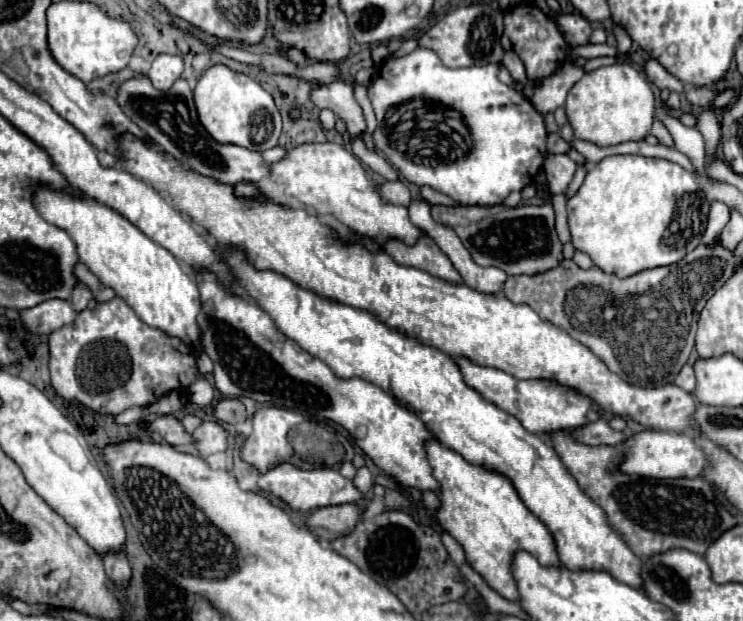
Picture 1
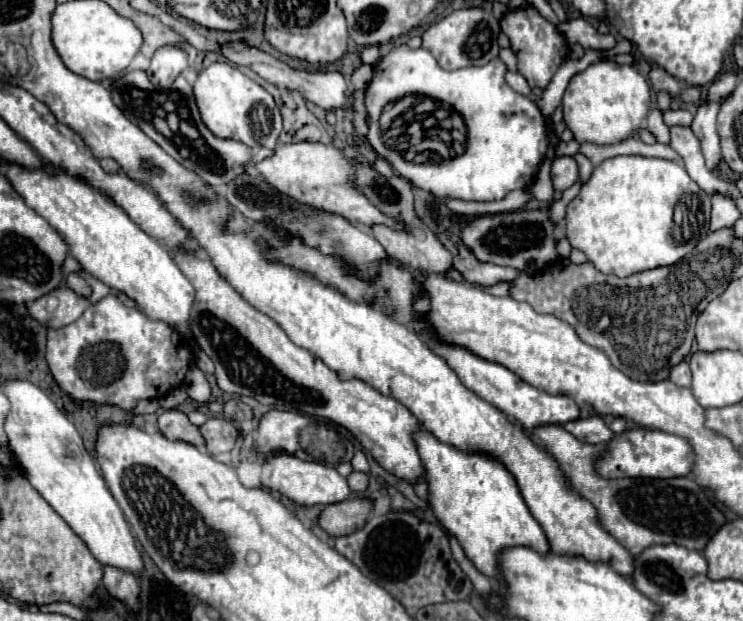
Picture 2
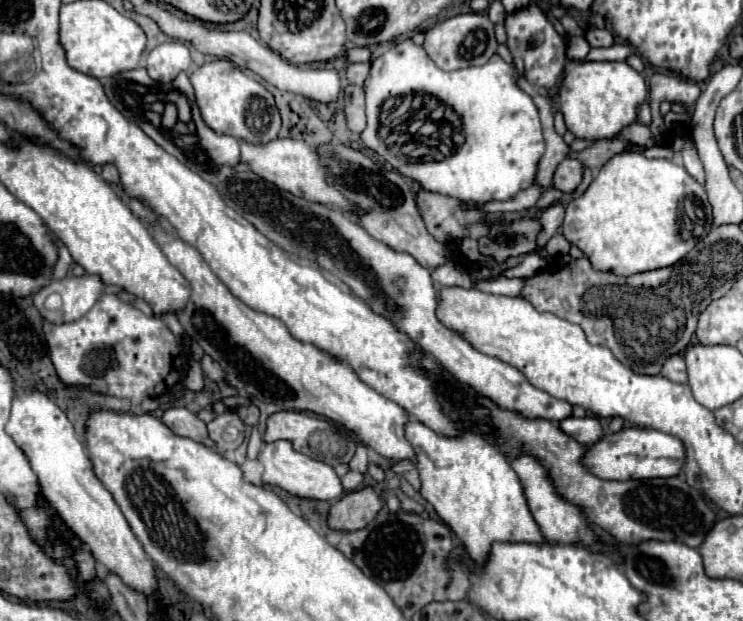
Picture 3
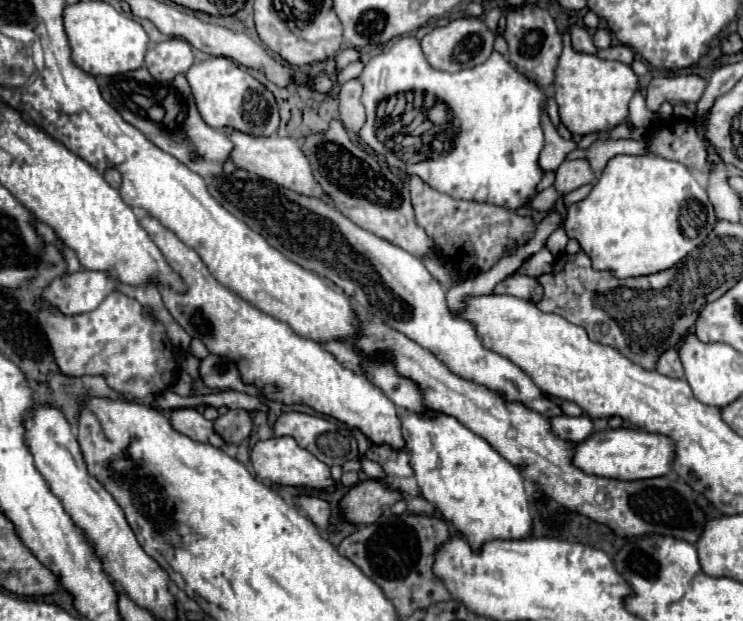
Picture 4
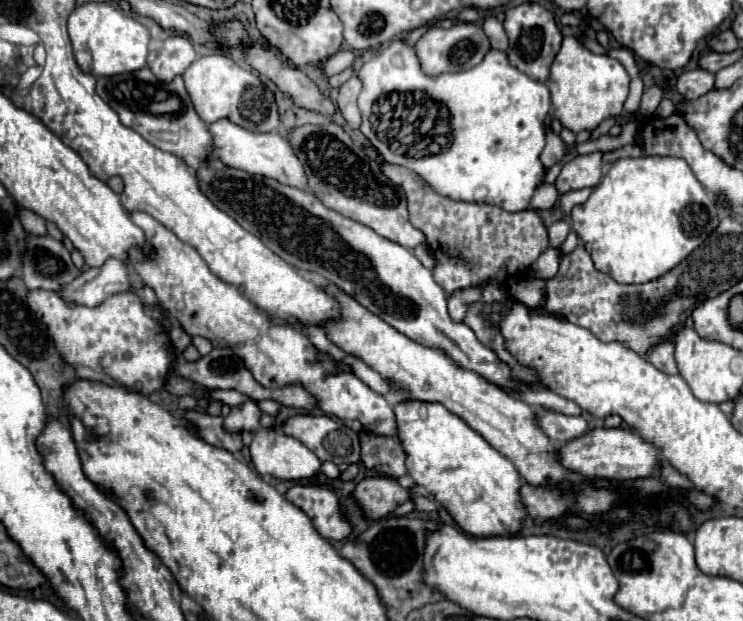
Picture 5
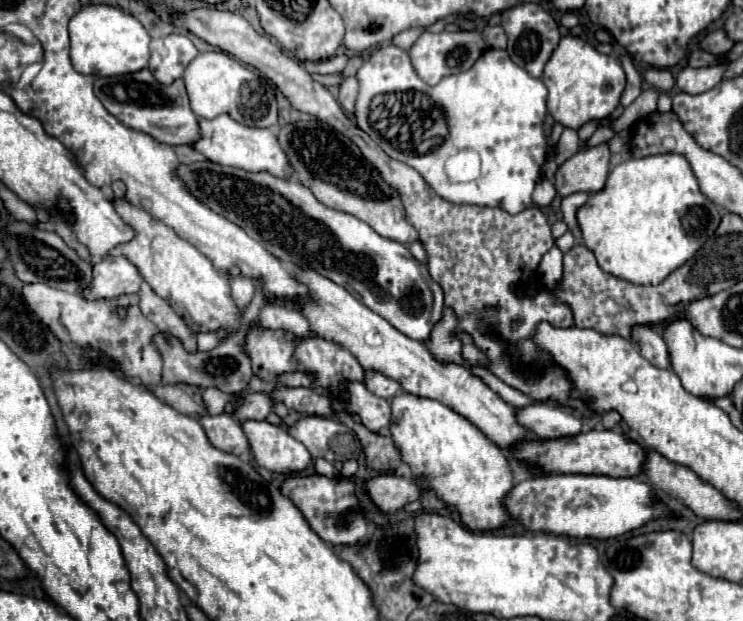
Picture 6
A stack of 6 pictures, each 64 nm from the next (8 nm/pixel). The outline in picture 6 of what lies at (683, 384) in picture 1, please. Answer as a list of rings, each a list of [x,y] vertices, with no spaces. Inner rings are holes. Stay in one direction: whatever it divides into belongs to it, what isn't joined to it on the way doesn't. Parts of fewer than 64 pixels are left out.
[[[634,326],[630,340],[636,344],[638,352],[656,368],[670,368],[670,356],[668,348],[662,340],[660,328],[652,326]]]

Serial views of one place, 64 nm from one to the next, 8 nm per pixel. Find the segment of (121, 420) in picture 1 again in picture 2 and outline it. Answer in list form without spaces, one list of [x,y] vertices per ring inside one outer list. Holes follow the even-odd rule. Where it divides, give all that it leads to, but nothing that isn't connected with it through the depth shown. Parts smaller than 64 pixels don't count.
[[[157,399],[142,400],[135,407],[136,414],[152,414],[160,408],[160,403]]]

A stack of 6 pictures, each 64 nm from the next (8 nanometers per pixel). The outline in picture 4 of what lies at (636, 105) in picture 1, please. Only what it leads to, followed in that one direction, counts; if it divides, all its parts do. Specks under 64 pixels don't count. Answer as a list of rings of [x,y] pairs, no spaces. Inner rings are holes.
[[[564,34],[564,50],[560,54],[556,66],[556,80],[552,86],[562,124],[572,134],[584,136],[598,130],[606,132],[628,116],[628,102],[638,88],[638,76],[630,66],[622,62],[602,60],[598,56],[574,50],[570,36]]]

